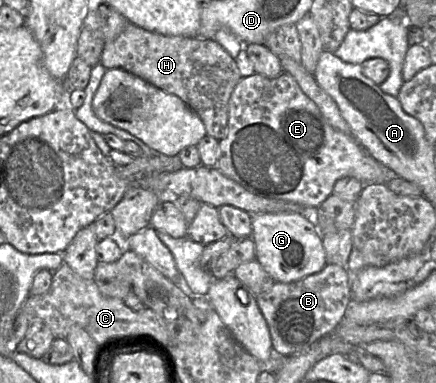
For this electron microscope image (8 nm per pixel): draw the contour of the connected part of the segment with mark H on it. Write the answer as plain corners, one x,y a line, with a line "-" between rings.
128,22
119,35
105,41
100,63
106,69
126,70
178,96
198,114
206,134
217,140
226,136
229,99
242,76
235,59
214,39
164,35

